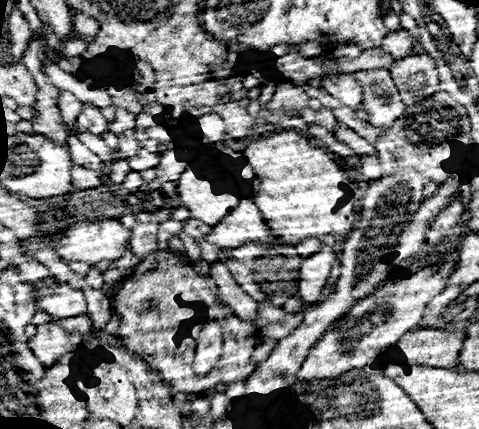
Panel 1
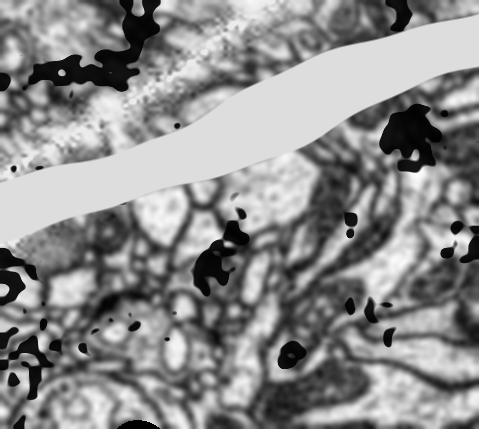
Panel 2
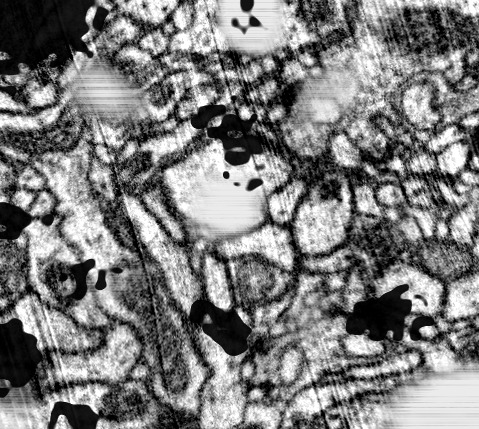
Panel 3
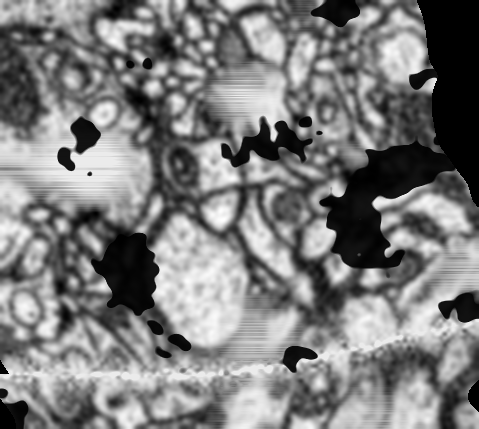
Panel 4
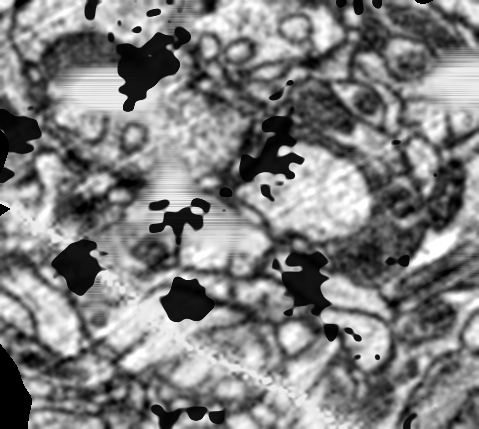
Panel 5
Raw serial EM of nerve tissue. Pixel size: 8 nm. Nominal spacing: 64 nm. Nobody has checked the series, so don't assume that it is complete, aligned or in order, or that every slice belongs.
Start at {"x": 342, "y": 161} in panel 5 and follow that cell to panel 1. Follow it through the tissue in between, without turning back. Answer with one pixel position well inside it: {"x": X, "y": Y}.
{"x": 302, "y": 192}

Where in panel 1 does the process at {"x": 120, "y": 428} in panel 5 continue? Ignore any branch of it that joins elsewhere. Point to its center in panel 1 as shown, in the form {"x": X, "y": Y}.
{"x": 51, "y": 341}

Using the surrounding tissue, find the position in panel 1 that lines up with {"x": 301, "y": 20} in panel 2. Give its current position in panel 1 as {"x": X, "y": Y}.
{"x": 382, "y": 71}

